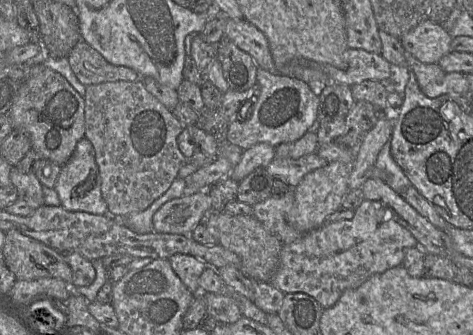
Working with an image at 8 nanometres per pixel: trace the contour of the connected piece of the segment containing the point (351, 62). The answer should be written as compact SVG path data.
M348 48L346 61L348 68L345 70L323 64L322 71L329 77L330 82L353 86L367 80L382 83L393 81L395 67L381 54L371 53L363 49Z

